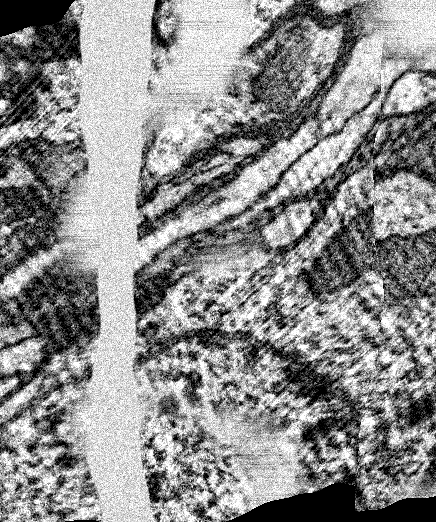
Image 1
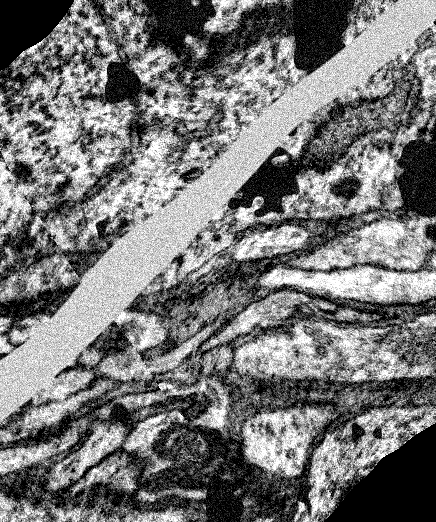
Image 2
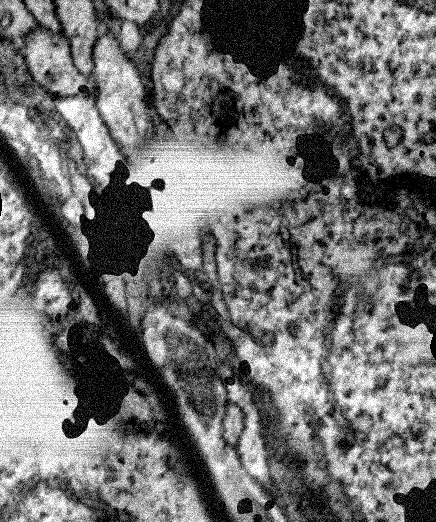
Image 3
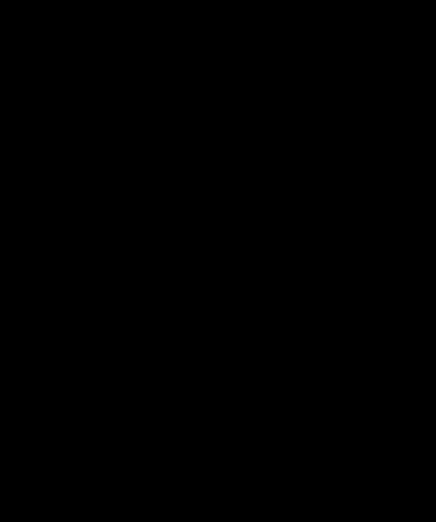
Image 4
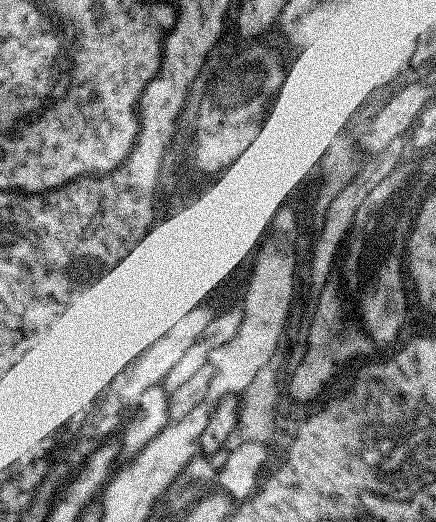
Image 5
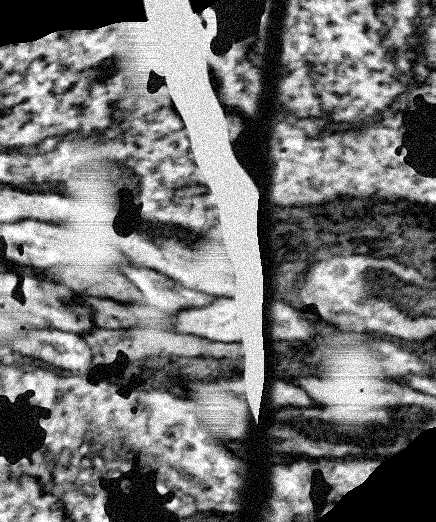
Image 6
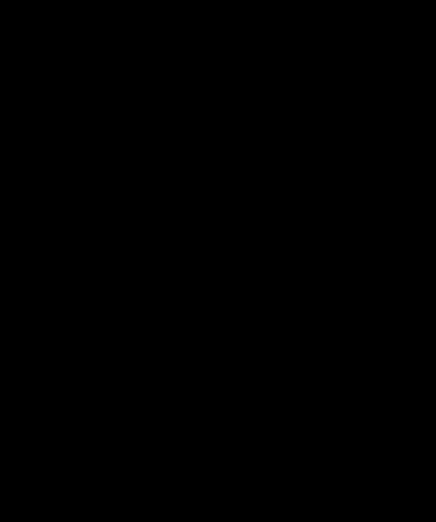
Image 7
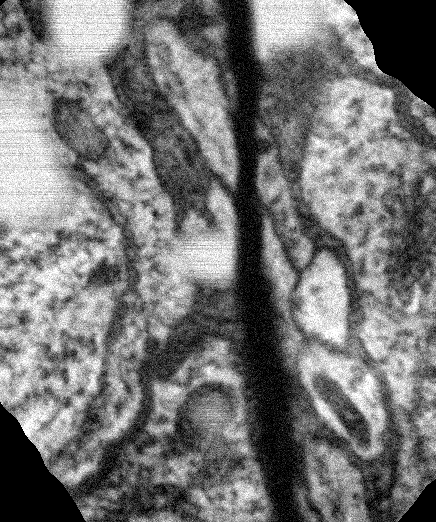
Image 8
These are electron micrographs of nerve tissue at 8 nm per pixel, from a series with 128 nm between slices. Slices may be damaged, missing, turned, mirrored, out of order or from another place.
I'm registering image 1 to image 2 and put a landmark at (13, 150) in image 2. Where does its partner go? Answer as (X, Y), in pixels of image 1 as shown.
(173, 426)

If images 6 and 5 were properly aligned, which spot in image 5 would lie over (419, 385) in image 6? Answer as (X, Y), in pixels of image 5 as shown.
(416, 105)

